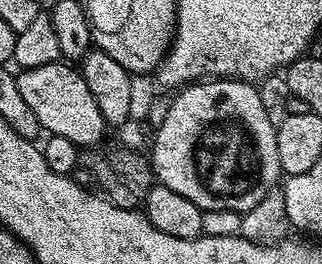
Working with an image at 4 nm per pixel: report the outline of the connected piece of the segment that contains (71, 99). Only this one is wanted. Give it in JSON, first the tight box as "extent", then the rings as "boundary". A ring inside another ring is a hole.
{"extent":[16,62,109,150],"boundary":[[[67,62],[24,68],[16,75],[17,90],[21,90],[21,98],[29,105],[29,110],[37,114],[37,122],[44,133],[69,138],[69,142],[78,144],[86,150],[98,145],[103,131],[109,125],[101,118],[101,110],[97,110],[97,102],[89,86],[85,86],[85,78],[78,67]]]}

